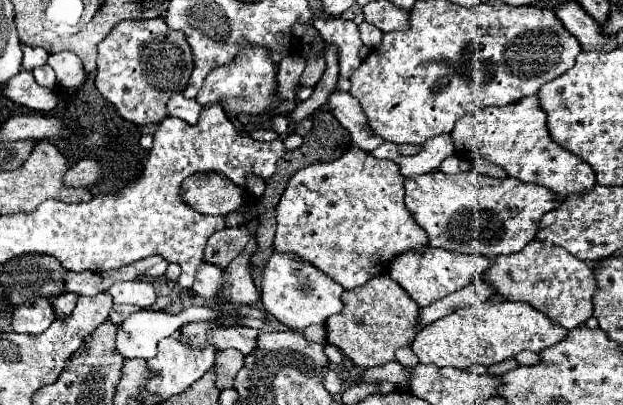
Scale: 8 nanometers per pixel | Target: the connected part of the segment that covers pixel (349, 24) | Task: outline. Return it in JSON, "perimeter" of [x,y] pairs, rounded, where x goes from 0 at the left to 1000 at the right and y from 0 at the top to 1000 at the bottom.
{"perimeter":[[[535,47],[525,62],[525,77],[515,77],[515,91],[541,116],[541,151],[544,151],[544,190],[560,195],[567,175],[579,160],[576,121],[583,116],[576,96],[576,72],[573,57],[567,52],[547,52]]]}

